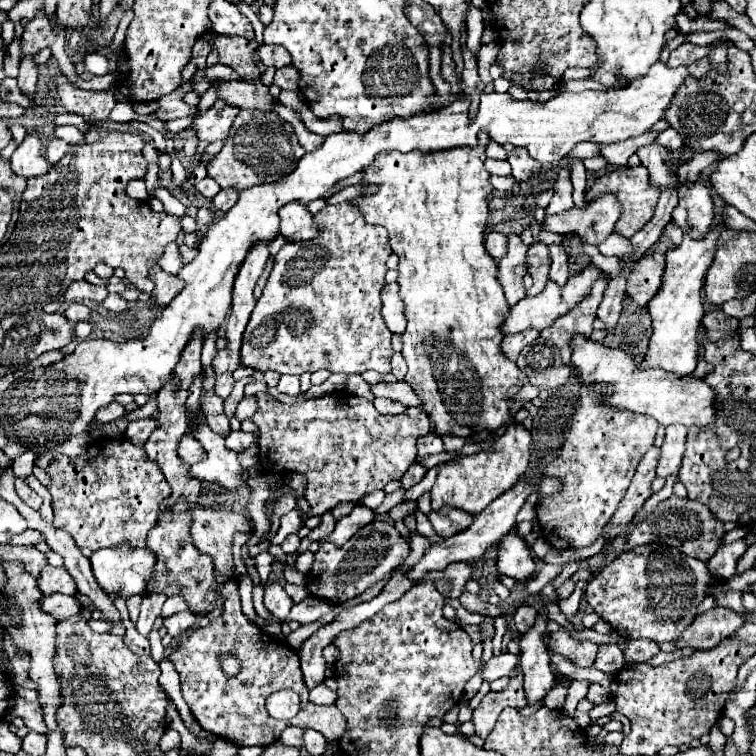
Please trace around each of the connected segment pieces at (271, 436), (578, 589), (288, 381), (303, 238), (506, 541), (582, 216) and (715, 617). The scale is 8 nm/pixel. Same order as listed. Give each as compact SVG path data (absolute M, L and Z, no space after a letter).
M269 392L255 394L257 412L253 414L253 422L257 424L259 436L259 468L267 474L285 474L299 472L307 478L303 498L309 504L309 512L301 514L305 518L325 514L333 510L339 502L357 502L361 496L383 490L391 480L399 480L405 470L417 458L417 438L425 434L427 414L421 408L407 408L403 414L379 414L375 406L349 392L325 394L321 398L311 398L301 404L283 404L275 400Z
M579 580L579 582L576 583L573 596L567 598L567 600L561 600L559 603L561 611L565 616L567 616L569 621L571 621L579 610L580 601L582 600L583 594L586 590L584 587L588 585L588 582L589 580Z
M281 376L279 378L279 384L277 384L277 390L283 392L283 394L289 394L289 396L299 396L301 390L299 390L299 376Z
M285 204L279 212L279 234L285 236L289 242L307 242L319 236L317 226L313 224L313 214L307 210L305 204Z
M515 532L503 536L499 544L499 560L497 560L499 574L515 578L517 582L525 582L531 576L535 576L535 568L537 568L535 558L527 548L525 540Z
M605 194L599 196L597 202L589 202L585 210L573 208L563 214L545 216L543 222L539 222L539 228L559 234L575 232L585 244L599 246L611 234L617 218L619 218L619 204L613 196Z
M715 606L709 612L699 614L693 624L677 636L677 648L687 646L695 650L711 650L729 634L733 634L739 626L743 626L741 616Z

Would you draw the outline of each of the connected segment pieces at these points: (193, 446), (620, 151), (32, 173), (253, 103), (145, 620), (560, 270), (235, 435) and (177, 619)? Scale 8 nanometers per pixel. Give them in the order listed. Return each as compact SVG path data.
M183 436L179 440L179 446L177 446L177 452L179 452L179 458L185 462L185 464L195 464L195 462L201 462L205 460L205 450L201 448L201 444L197 444L197 440L193 440L191 436Z
M647 132L647 134L641 134L641 136L635 136L635 138L629 138L629 140L623 140L623 142L615 142L615 144L609 144L609 146L601 146L599 154L607 160L609 166L627 166L629 162L629 156L633 152L637 152L639 146L645 146L649 142L655 142L657 138L657 132Z
M29 132L27 138L23 140L23 144L17 146L17 150L13 152L13 156L9 160L11 170L23 178L43 176L51 168L51 164L45 162L43 154L45 154L45 146L39 140L37 132Z
M213 80L213 84L219 90L219 98L225 100L225 104L237 106L237 108L259 108L259 110L273 110L269 88L261 82L225 82L225 80Z
M147 594L141 602L141 612L139 612L139 620L137 620L137 630L139 634L147 636L153 628L155 618L161 614L163 602L167 600L165 594Z
M559 244L549 246L549 254L553 258L549 280L553 280L557 286L565 286L565 282L569 280L569 262L567 262L567 254L565 254L563 246L559 246Z
M231 432L227 438L225 438L225 448L229 450L235 450L235 452L243 452L245 448L249 448L253 444L255 436L253 434L247 434L247 432Z
M191 610L177 612L177 614L169 616L169 618L165 618L165 628L167 628L167 632L169 632L173 638L177 638L177 636L181 636L183 632L195 628L195 624L197 624L197 616L195 616Z

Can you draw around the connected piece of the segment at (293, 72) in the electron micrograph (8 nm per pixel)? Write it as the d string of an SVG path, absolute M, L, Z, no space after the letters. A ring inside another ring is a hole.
M293 66L279 68L275 72L275 84L281 90L297 90L299 88L299 72L297 72L297 68L293 68Z

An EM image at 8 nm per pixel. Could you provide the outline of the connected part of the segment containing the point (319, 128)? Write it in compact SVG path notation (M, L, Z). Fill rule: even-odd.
M301 108L297 110L299 120L303 122L303 126L313 132L313 134L321 134L321 136L329 136L335 132L341 132L341 120L337 120L337 116L333 118L317 118L313 112L309 112L309 108Z

